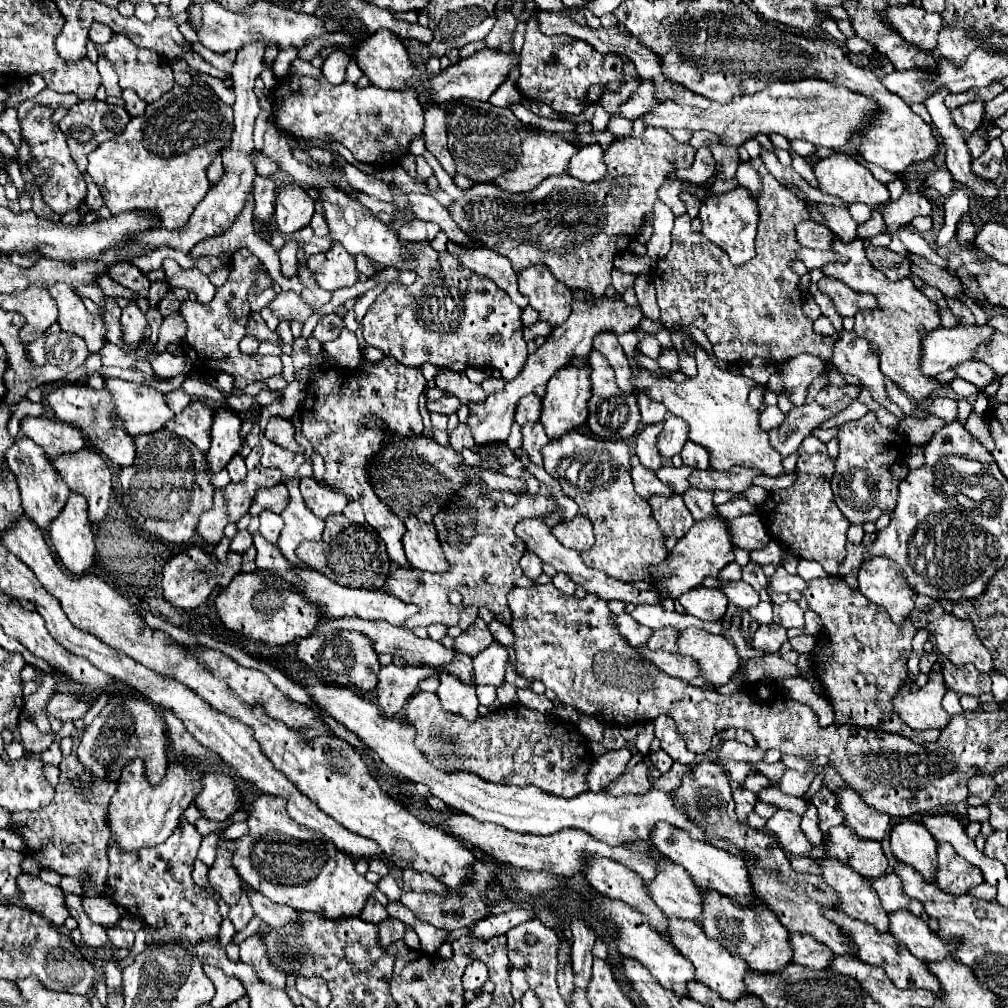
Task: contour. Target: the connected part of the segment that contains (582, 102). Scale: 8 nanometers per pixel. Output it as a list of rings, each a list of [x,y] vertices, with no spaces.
[[[538,10],[530,12],[530,20],[526,24],[526,40],[520,56],[520,76],[516,82],[524,98],[544,100],[562,114],[580,114],[586,106],[588,90],[594,84],[604,84],[606,92],[618,92],[622,88],[622,58],[600,54],[588,42],[574,40],[570,36],[544,36],[536,24],[536,12]]]

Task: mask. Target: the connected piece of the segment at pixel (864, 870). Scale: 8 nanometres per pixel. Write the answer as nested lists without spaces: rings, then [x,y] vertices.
[[[838,824],[828,832],[822,848],[826,856],[840,860],[866,880],[874,880],[886,874],[888,860],[880,848],[880,842],[854,836],[854,832],[850,832],[844,824]]]

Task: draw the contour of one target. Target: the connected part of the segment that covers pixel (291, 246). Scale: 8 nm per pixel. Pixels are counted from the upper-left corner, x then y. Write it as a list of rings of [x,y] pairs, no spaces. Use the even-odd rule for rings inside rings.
[[[288,240],[284,244],[284,248],[278,252],[284,276],[294,276],[298,272],[298,252],[300,252],[300,248],[302,248],[302,244],[298,240]]]

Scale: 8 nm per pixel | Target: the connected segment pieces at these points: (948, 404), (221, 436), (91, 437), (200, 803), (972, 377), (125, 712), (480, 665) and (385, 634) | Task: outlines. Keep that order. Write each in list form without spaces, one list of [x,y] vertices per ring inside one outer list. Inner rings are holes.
[[[936,396],[936,398],[932,398],[932,400],[922,408],[922,412],[942,418],[946,424],[958,422],[958,402],[952,400],[952,398],[940,398],[940,396]]]
[[[216,408],[216,420],[212,422],[212,446],[206,460],[212,472],[226,468],[226,464],[238,454],[244,440],[240,436],[242,420],[234,410]]]
[[[72,384],[72,386],[62,386],[58,390],[54,390],[48,396],[50,406],[54,408],[54,414],[58,420],[68,422],[76,428],[80,428],[88,442],[100,452],[104,454],[108,460],[112,460],[118,466],[130,466],[134,464],[134,456],[136,456],[136,444],[134,444],[134,436],[128,436],[128,432],[120,432],[120,428],[116,428],[112,424],[112,412],[116,412],[116,406],[112,406],[112,394],[108,394],[106,388],[102,390],[94,390],[86,384]]]
[[[212,772],[202,778],[202,792],[194,798],[196,808],[204,818],[222,822],[238,810],[240,792],[236,790],[236,780],[232,776]]]
[[[966,360],[966,364],[956,364],[956,368],[952,368],[952,370],[960,378],[972,382],[976,388],[984,388],[984,386],[988,386],[996,378],[994,370],[988,364],[974,362],[974,360]]]
[[[128,694],[114,696],[108,700],[108,704],[100,710],[94,722],[86,726],[76,750],[78,758],[92,772],[92,776],[104,776],[108,780],[118,780],[128,760],[142,758],[148,782],[152,782],[154,786],[166,774],[166,764],[168,764],[166,752],[168,752],[168,738],[158,708],[154,708],[154,704],[150,704],[140,696],[134,698]]]
[[[494,640],[484,652],[480,652],[474,658],[474,678],[476,678],[476,684],[502,686],[504,684],[506,666],[508,666],[506,646],[502,646],[500,642]]]
[[[338,618],[338,620],[332,620],[328,624],[318,622],[318,630],[322,630],[322,632],[338,630],[338,628],[356,630],[356,632],[366,634],[368,638],[374,640],[374,650],[378,654],[392,654],[394,658],[404,660],[408,666],[434,666],[434,668],[440,668],[440,666],[452,664],[454,658],[456,658],[456,650],[454,648],[446,648],[440,642],[434,642],[430,638],[418,638],[410,630],[400,628],[400,626],[392,626],[388,622],[368,622],[368,620],[360,620],[360,618]]]

